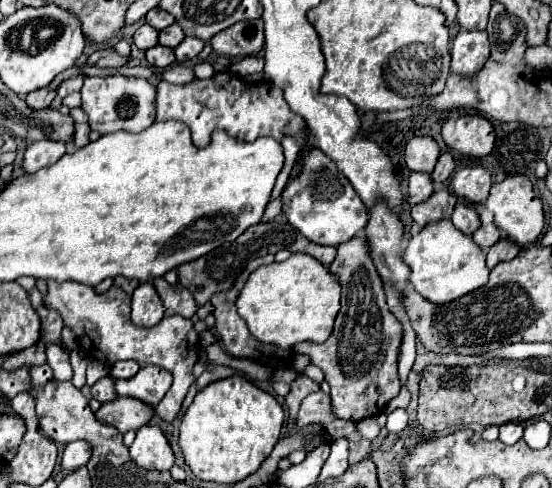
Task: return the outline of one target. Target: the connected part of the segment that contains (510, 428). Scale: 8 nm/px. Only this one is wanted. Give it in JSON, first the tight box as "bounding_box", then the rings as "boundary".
{"bounding_box":[500,423,524,445],"boundary":[[[504,423],[504,425],[500,425],[500,441],[506,445],[512,445],[522,437],[522,431],[524,429],[518,423]]]}

